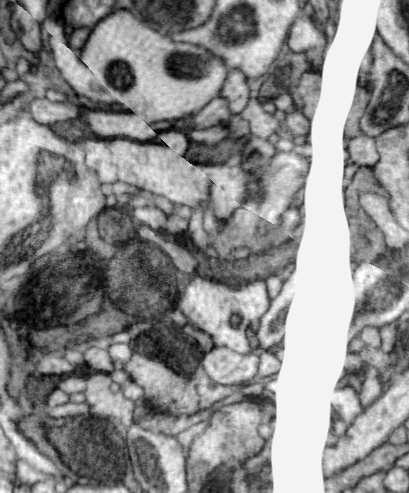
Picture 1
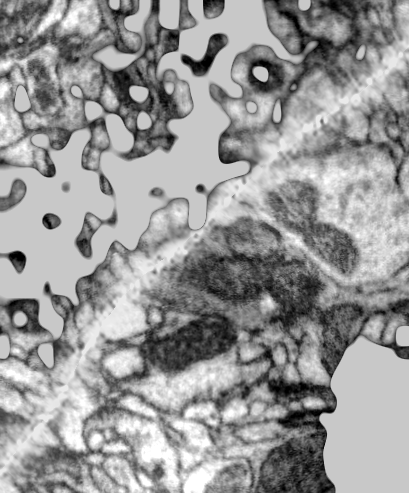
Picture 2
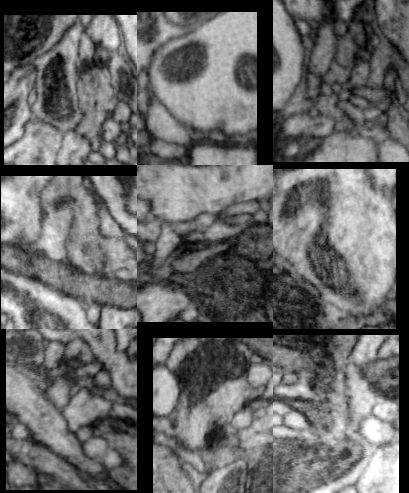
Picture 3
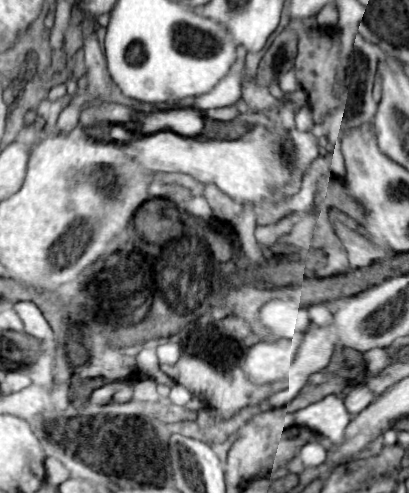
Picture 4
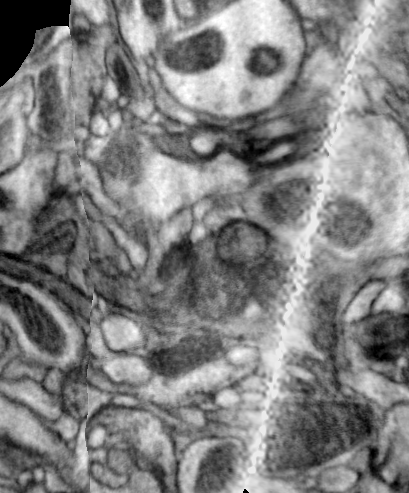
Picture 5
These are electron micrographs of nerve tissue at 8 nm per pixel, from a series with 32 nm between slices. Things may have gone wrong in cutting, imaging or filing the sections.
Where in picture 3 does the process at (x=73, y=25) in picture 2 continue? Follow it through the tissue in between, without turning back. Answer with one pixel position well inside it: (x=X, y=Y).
(x=103, y=30)

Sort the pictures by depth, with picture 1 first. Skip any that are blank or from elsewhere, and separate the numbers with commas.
1, 3, 4, 5, 2

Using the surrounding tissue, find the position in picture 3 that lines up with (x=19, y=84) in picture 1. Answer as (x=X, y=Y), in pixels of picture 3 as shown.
(x=340, y=101)

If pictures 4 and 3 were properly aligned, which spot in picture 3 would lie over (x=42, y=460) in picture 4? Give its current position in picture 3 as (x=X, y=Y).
(x=360, y=491)

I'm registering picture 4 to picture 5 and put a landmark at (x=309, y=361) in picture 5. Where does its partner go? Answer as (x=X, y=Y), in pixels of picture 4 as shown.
(x=99, y=379)

